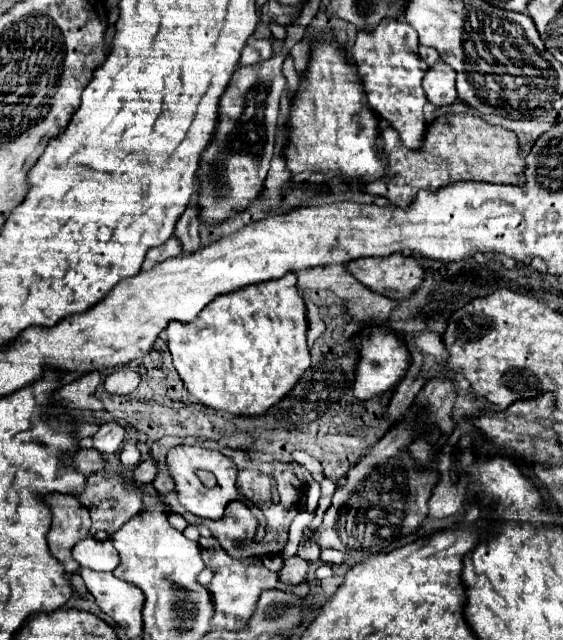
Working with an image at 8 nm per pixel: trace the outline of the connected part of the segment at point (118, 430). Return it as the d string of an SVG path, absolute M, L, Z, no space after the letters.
M104 422L94 434L94 448L102 454L112 454L120 450L124 442L124 428L118 422Z

